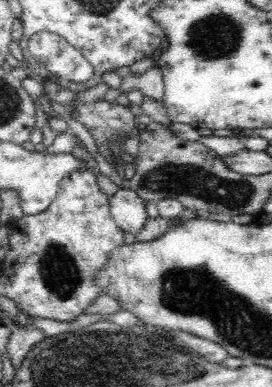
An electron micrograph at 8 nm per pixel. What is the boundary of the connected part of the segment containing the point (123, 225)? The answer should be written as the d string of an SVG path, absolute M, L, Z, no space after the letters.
M119 188L118 192L109 198L109 206L111 216L125 233L135 235L140 232L150 218L146 202L128 188Z

